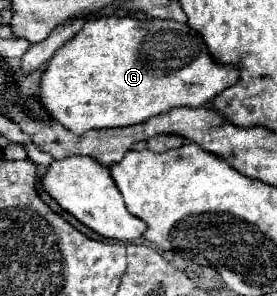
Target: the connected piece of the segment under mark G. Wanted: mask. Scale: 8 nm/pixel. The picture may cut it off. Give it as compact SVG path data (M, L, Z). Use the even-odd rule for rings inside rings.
M94 16L88 18L80 32L74 34L56 54L40 78L40 96L48 114L66 130L82 134L94 128L122 128L146 122L152 116L170 112L180 106L208 106L210 100L238 80L238 70L220 66L208 54L204 40L188 24L174 20L136 20L130 16Z

